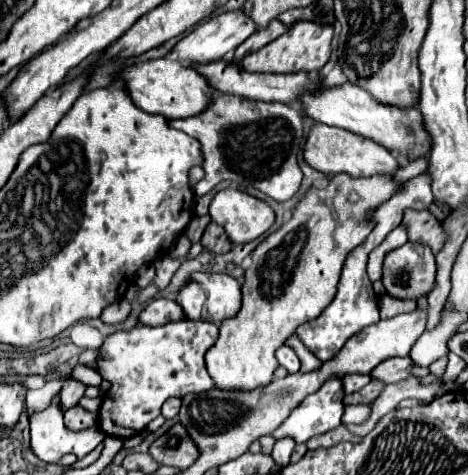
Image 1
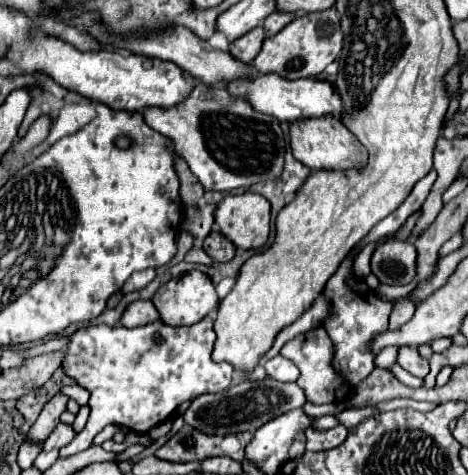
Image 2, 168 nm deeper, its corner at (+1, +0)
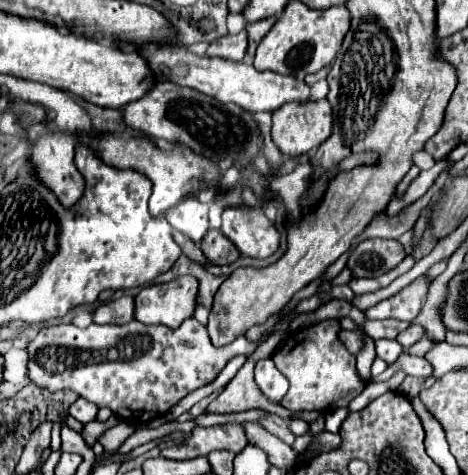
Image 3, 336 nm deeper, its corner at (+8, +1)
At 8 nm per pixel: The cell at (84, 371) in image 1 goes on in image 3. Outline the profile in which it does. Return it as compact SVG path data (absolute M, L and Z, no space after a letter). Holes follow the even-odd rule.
M78 399L72 407L70 407L70 415L80 421L80 423L88 423L88 421L96 421L96 415L98 415L98 407L84 401L84 399Z

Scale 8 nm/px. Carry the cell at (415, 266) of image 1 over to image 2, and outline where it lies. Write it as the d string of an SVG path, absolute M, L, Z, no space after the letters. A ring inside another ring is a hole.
M387 240L373 252L371 270L381 284L407 286L417 274L417 250L411 242Z

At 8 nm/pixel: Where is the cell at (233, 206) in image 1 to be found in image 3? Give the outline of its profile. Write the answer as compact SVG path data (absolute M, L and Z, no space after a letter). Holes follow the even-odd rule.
M226 209L222 231L246 257L266 259L280 247L278 227L260 209Z

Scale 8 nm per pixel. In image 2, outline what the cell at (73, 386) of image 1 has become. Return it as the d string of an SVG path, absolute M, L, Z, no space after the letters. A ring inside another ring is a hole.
M61 392L55 394L55 398L51 398L51 402L47 402L47 406L43 406L37 422L29 430L29 438L35 442L47 440L47 434L51 434L51 430L59 422L59 416L65 412L67 402L69 402L69 398L65 394L61 394Z

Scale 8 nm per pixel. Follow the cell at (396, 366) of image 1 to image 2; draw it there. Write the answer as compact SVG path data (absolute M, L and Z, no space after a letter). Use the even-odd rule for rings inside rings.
M399 348L397 364L399 364L403 370L407 370L409 374L413 374L413 376L425 378L427 372L429 372L427 360L423 360L415 348Z

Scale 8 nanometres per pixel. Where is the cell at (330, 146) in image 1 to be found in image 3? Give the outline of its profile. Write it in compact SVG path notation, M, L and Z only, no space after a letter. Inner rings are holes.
M326 99L320 101L304 101L304 103L284 103L280 109L272 113L272 141L276 147L292 157L316 151L332 133L332 113L330 103Z

